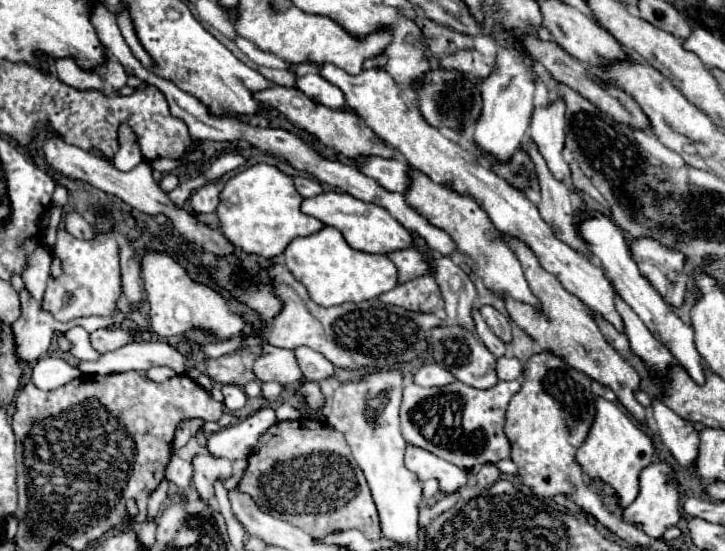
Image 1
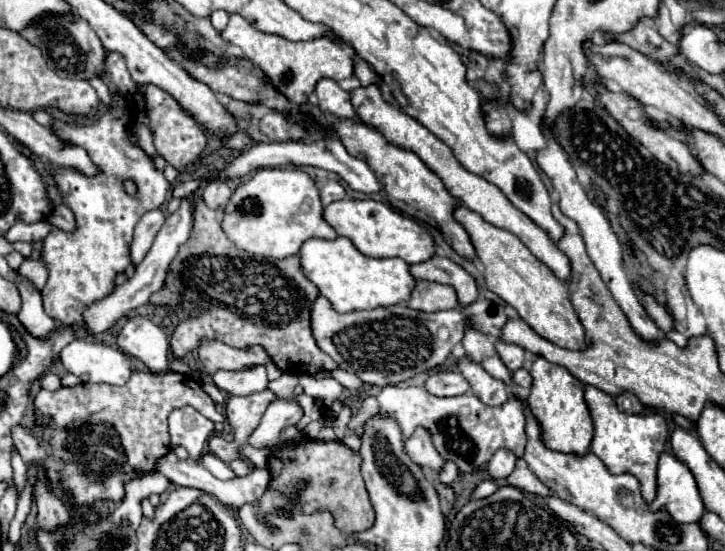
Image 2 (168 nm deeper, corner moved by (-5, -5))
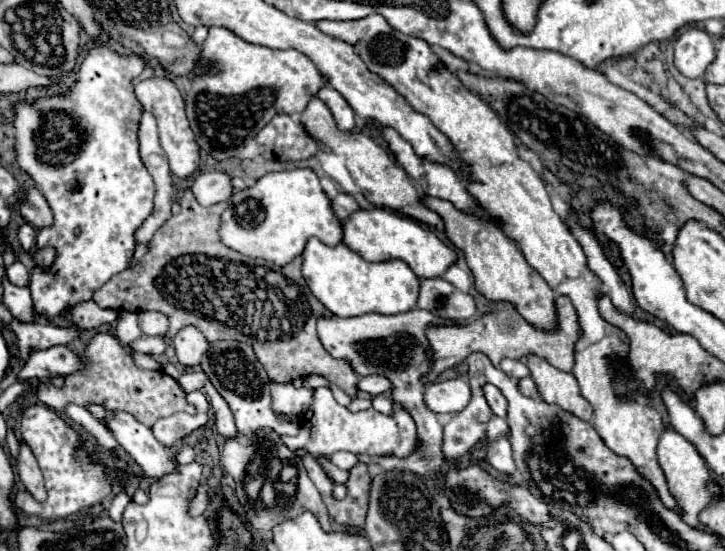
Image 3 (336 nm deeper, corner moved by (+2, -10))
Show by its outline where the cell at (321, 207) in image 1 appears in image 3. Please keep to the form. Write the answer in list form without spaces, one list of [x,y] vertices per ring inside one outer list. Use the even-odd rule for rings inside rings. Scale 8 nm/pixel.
[[[385,208],[359,210],[349,220],[345,220],[343,242],[351,250],[359,252],[367,262],[385,262],[393,258],[403,260],[419,278],[441,278],[457,262],[457,252],[441,242],[437,234],[429,230],[429,226]]]

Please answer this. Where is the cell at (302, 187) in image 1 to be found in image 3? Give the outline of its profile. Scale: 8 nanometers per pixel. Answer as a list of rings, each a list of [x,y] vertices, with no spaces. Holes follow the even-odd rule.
[[[339,194],[339,196],[331,202],[331,206],[333,206],[333,212],[335,212],[341,220],[347,220],[353,212],[359,210],[357,202],[355,202],[349,194]]]

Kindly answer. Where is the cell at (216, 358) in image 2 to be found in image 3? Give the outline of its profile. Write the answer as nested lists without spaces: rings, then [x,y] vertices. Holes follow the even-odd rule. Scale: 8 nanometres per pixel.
[[[185,326],[173,338],[173,348],[183,366],[195,368],[199,366],[201,356],[209,350],[209,342],[203,338],[203,334],[197,328]]]

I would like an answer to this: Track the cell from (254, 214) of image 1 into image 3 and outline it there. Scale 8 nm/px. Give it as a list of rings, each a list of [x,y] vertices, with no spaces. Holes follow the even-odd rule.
[[[293,168],[293,170],[265,174],[251,188],[235,192],[231,196],[231,208],[223,212],[219,236],[225,246],[229,246],[249,258],[261,258],[265,262],[285,266],[305,250],[305,244],[311,236],[317,236],[327,246],[339,244],[343,240],[343,222],[331,210],[331,200],[323,192],[323,188],[319,184],[319,176],[311,168]]]

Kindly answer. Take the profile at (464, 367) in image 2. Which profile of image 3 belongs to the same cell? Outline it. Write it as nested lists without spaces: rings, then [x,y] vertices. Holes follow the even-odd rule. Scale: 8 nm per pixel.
[[[487,384],[487,386],[485,386],[485,396],[487,396],[487,402],[489,402],[493,414],[505,418],[505,416],[507,416],[507,400],[505,400],[503,392],[501,392],[497,386]]]

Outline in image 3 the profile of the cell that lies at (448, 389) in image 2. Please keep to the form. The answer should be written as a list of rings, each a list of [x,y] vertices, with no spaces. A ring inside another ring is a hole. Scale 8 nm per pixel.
[[[465,378],[431,382],[425,388],[425,404],[437,414],[457,414],[471,400],[471,388]]]

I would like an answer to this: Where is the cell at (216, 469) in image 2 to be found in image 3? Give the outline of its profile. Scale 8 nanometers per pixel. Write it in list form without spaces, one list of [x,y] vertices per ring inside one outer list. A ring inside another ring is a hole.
[[[185,444],[179,446],[175,460],[177,460],[177,464],[189,464],[189,462],[193,462],[193,460],[195,460],[193,448],[191,448],[191,446],[185,446]]]

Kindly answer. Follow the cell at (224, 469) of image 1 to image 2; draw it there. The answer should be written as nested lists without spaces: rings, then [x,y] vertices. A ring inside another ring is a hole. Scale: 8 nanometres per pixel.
[[[182,407],[172,411],[168,423],[170,423],[172,445],[186,447],[190,459],[198,461],[204,453],[204,443],[214,433],[214,423],[192,407]]]

